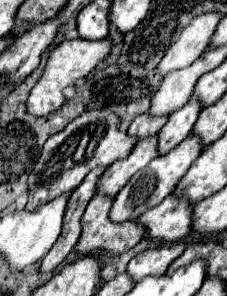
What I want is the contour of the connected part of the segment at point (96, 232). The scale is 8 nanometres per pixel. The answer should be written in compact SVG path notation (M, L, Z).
M94 195L92 201L88 203L84 215L82 215L82 233L80 233L80 239L76 243L76 251L80 253L80 257L86 257L86 255L96 255L100 251L106 251L110 255L122 255L126 253L128 249L132 249L144 235L144 229L136 223L136 221L128 221L128 223L112 223L108 219L108 211L110 211L110 205L112 205L112 199L104 197L104 195Z

